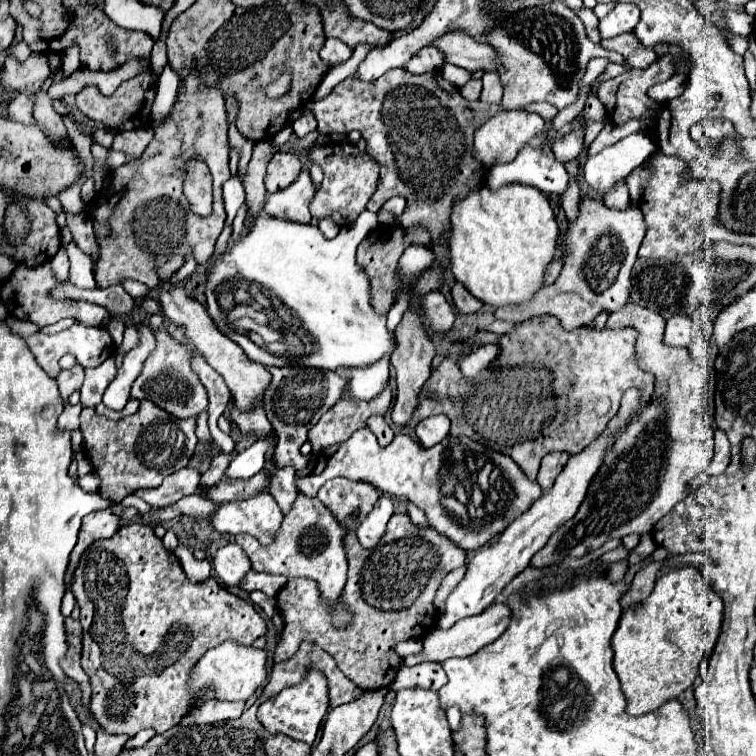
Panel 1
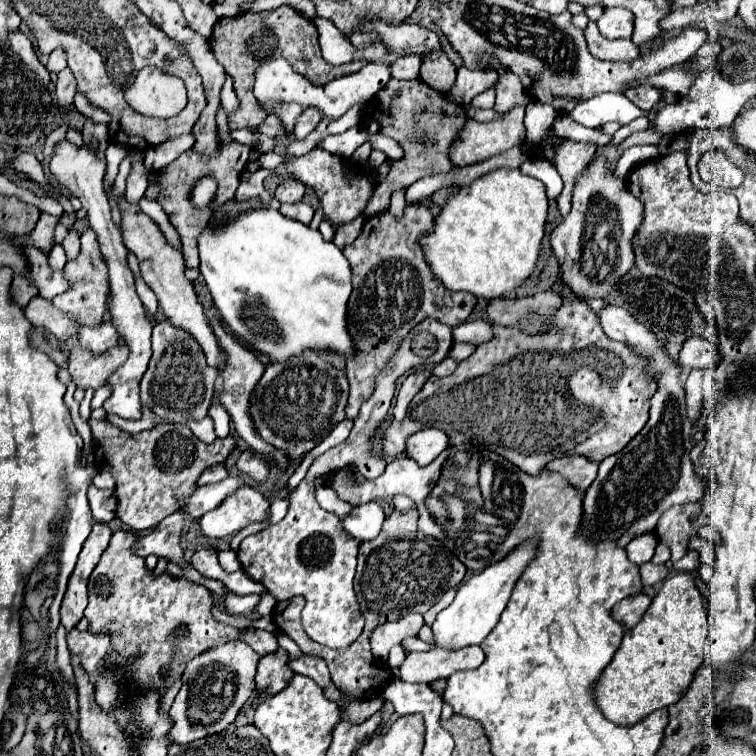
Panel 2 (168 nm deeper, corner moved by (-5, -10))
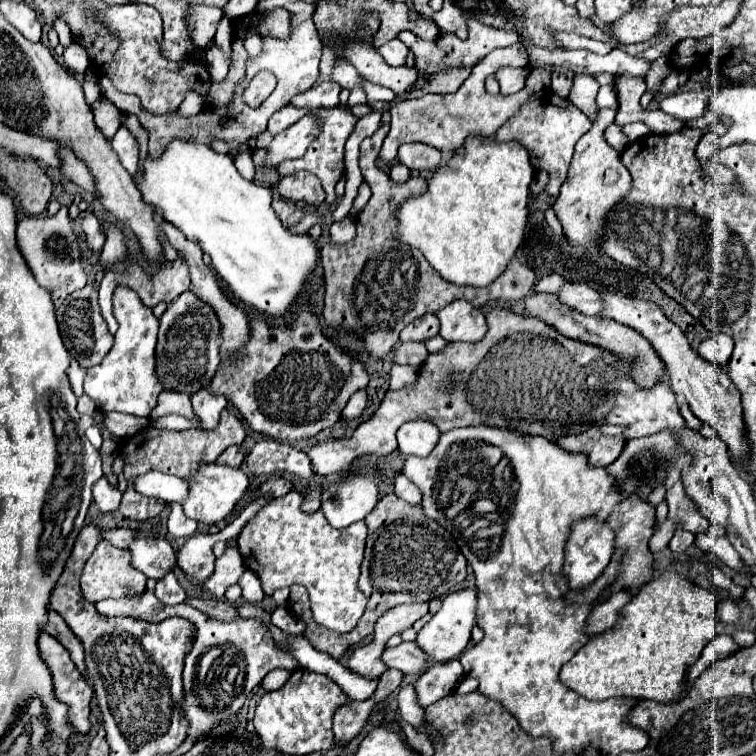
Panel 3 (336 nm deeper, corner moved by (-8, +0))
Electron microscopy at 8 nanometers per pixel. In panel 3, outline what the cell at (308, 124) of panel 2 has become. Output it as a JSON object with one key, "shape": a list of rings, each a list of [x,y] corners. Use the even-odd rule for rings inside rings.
{"shape":[[[325,80],[317,82],[305,94],[297,94],[297,98],[293,98],[291,104],[295,108],[333,108],[339,104],[339,92],[341,86],[337,82]]]}

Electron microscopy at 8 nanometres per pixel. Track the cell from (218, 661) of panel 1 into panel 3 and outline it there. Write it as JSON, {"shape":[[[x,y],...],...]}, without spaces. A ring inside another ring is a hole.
{"shape":[[[148,579],[145,594],[137,598],[129,598],[129,600],[111,600],[111,598],[101,600],[95,604],[95,608],[99,614],[105,614],[105,616],[131,616],[131,618],[141,618],[147,622],[161,622],[169,616],[183,616],[197,626],[197,642],[193,644],[193,650],[187,654],[185,670],[183,670],[185,698],[183,698],[181,710],[189,722],[189,730],[187,730],[185,742],[177,748],[177,752],[185,754],[189,752],[189,748],[201,734],[221,724],[223,720],[235,716],[245,704],[247,696],[253,692],[253,688],[263,680],[267,672],[275,668],[285,668],[293,672],[295,668],[299,668],[299,662],[273,642],[267,626],[263,626],[259,620],[235,618],[231,622],[221,622],[221,620],[209,618],[207,614],[195,610],[189,604],[163,606],[155,598],[155,585],[154,579]]]}

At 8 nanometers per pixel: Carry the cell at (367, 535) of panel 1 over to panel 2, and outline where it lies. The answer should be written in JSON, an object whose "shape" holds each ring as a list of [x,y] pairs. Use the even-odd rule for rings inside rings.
{"shape":[[[370,502],[370,504],[356,506],[348,516],[344,516],[342,526],[346,528],[350,536],[364,542],[364,540],[372,540],[378,536],[378,532],[382,530],[384,518],[386,514],[382,506],[378,502]]]}

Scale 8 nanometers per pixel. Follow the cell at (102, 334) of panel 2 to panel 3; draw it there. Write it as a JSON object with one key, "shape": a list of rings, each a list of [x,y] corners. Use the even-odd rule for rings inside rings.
{"shape":[[[179,256],[179,260],[175,260],[175,262],[165,262],[165,264],[157,270],[157,274],[155,274],[153,278],[149,278],[141,266],[131,264],[131,260],[127,262],[127,268],[125,268],[123,272],[105,272],[103,282],[101,282],[101,288],[99,288],[99,304],[101,304],[101,316],[103,316],[103,320],[107,322],[111,334],[117,332],[117,320],[113,318],[113,312],[111,312],[111,296],[113,296],[113,290],[115,290],[117,284],[127,284],[127,286],[135,288],[137,294],[141,294],[141,298],[145,298],[145,304],[147,304],[149,308],[153,308],[153,306],[159,304],[159,302],[167,302],[167,304],[169,304],[169,302],[173,302],[181,292],[189,290],[189,272],[187,272],[185,260],[183,260],[181,256]]]}

